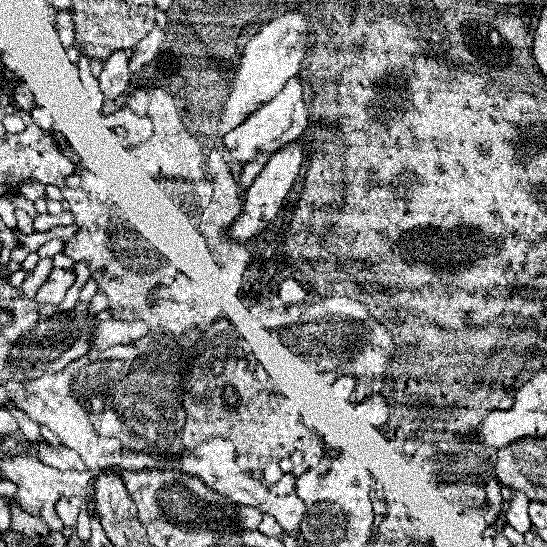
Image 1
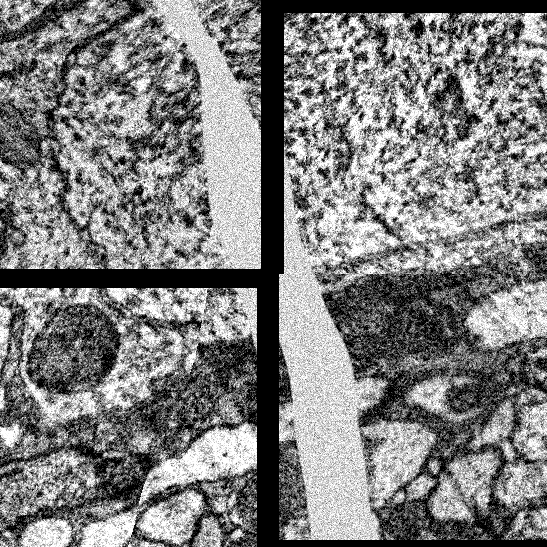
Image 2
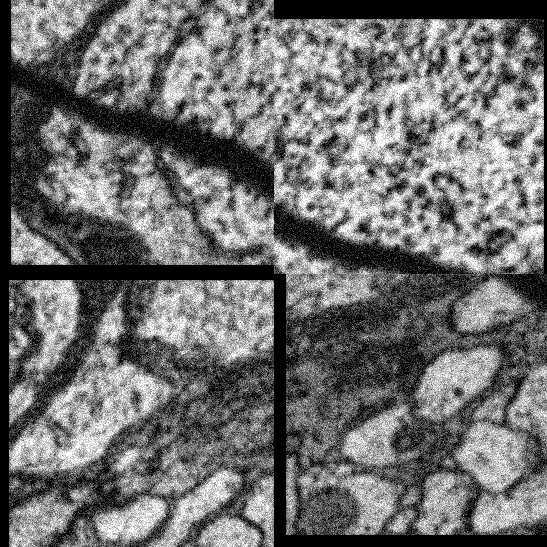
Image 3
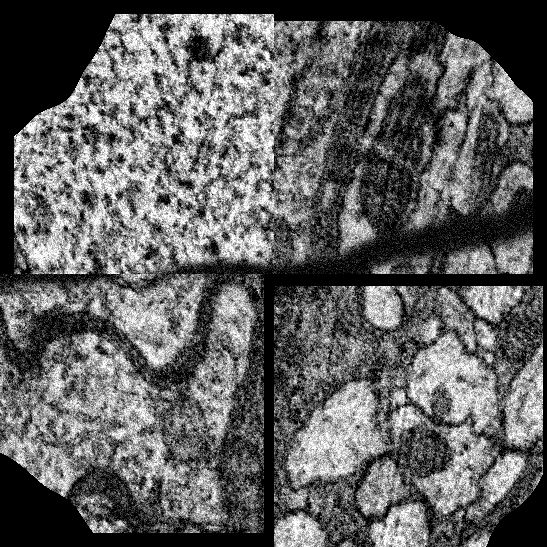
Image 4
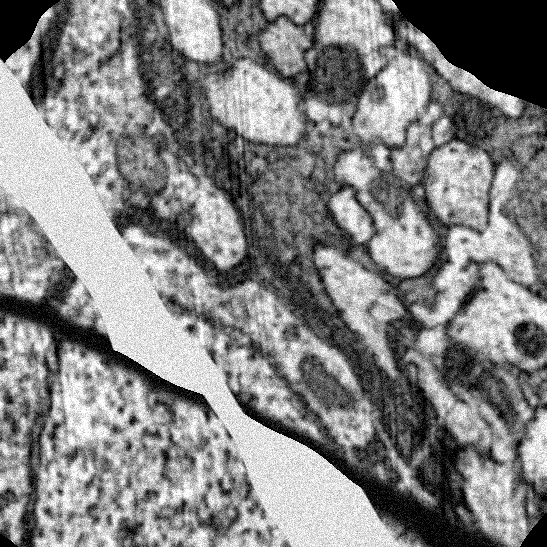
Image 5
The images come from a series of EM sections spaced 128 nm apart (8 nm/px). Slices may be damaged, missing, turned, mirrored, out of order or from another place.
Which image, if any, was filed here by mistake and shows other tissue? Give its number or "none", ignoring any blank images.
1

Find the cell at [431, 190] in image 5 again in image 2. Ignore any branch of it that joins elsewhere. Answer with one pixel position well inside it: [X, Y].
[464, 495]

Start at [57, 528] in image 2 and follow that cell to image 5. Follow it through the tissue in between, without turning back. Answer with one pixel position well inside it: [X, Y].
[194, 28]

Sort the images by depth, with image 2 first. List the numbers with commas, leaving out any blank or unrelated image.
2, 3, 4, 5

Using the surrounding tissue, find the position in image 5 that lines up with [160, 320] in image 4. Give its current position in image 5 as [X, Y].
[148, 250]

